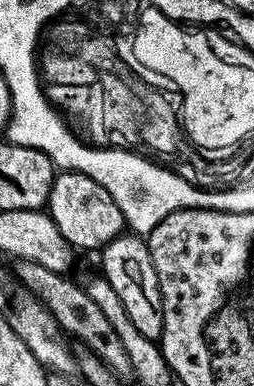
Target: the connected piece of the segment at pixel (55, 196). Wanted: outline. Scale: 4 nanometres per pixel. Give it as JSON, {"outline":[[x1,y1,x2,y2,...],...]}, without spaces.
{"outline":[[63,170,56,175,45,208,53,218,57,230,75,250,102,250,109,241,124,235,125,232,125,221,117,202,113,202,113,194,109,194,105,186,93,182,93,178,80,172]]}

